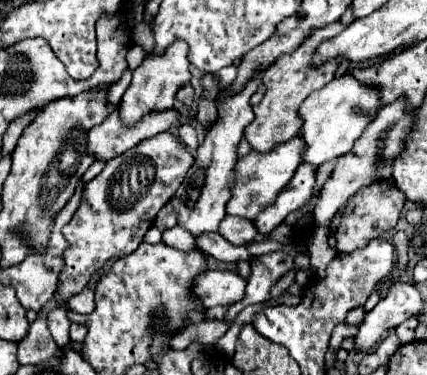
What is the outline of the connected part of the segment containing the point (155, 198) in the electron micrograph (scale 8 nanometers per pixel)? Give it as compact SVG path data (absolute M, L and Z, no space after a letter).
M170 132L142 140L122 156L106 162L104 170L82 190L86 204L80 204L78 212L62 228L68 248L64 250L64 268L54 292L58 306L68 308L68 300L88 288L90 278L100 272L110 258L122 258L142 244L158 210L170 202L192 164L194 158L190 152Z

